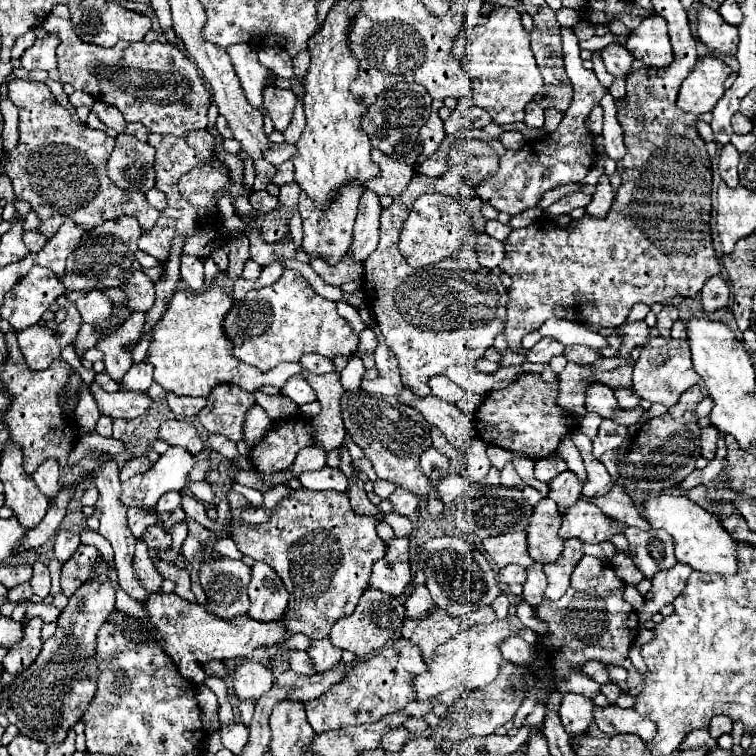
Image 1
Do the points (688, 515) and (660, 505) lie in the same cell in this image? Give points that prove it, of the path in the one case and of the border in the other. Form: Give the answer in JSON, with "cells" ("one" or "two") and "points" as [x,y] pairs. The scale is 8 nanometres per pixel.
{"cells":"one","points":[[674,515]]}

